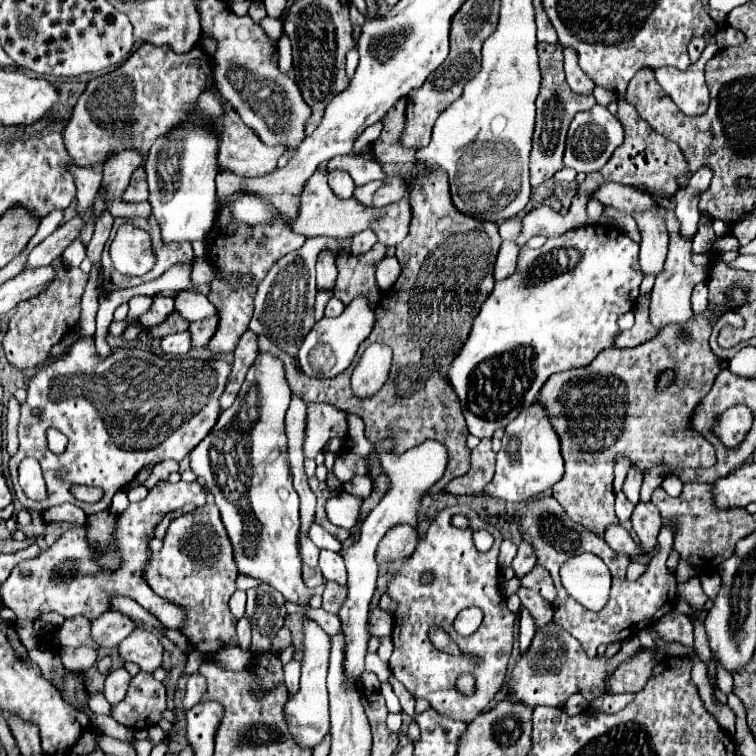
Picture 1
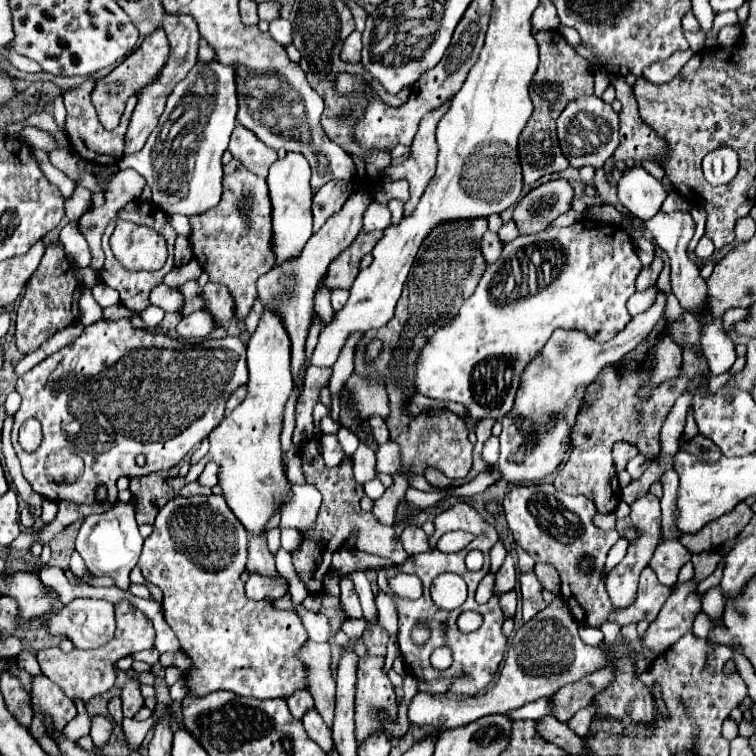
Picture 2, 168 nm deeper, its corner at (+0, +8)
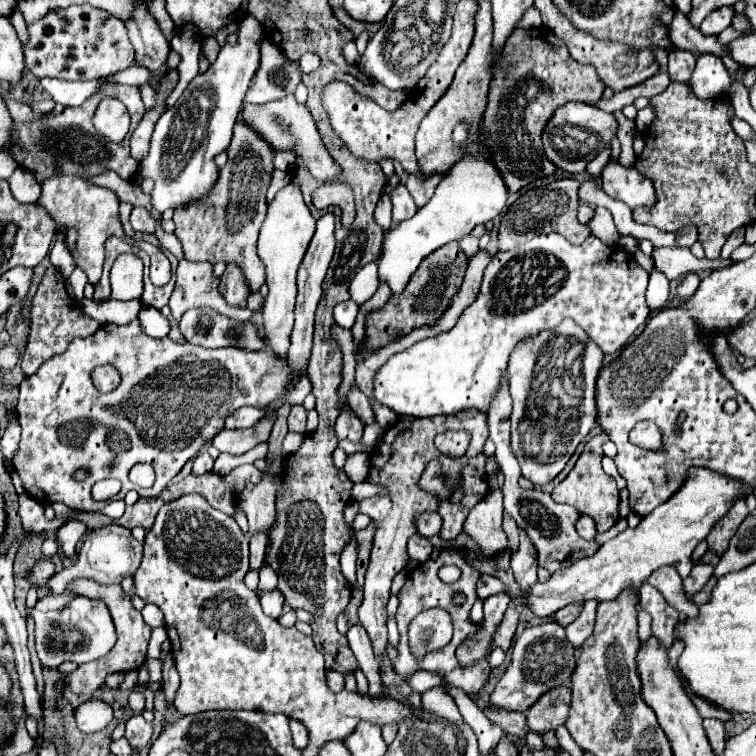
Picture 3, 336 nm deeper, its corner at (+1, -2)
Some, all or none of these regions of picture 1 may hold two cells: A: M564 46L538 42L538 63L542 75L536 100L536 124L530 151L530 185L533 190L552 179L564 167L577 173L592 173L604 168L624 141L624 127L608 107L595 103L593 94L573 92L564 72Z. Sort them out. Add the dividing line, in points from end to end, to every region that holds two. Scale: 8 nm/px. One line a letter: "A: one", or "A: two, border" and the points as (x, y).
A: two, border (596, 104), (587, 110), (578, 112), (569, 121), (562, 158), (564, 166)

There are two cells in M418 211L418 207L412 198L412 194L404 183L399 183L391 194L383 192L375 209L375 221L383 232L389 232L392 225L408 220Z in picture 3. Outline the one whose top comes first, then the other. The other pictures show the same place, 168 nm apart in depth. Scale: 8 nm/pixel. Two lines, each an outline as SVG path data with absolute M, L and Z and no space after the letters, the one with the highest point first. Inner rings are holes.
M399 183L397 187L391 191L389 196L393 204L391 215L392 225L408 220L417 213L418 207L412 198L412 194L408 192L408 189L404 183Z
M383 192L381 195L378 204L375 209L375 221L377 225L380 225L383 232L389 232L389 229L392 227L391 224L391 215L392 215L393 204L390 200L389 194Z

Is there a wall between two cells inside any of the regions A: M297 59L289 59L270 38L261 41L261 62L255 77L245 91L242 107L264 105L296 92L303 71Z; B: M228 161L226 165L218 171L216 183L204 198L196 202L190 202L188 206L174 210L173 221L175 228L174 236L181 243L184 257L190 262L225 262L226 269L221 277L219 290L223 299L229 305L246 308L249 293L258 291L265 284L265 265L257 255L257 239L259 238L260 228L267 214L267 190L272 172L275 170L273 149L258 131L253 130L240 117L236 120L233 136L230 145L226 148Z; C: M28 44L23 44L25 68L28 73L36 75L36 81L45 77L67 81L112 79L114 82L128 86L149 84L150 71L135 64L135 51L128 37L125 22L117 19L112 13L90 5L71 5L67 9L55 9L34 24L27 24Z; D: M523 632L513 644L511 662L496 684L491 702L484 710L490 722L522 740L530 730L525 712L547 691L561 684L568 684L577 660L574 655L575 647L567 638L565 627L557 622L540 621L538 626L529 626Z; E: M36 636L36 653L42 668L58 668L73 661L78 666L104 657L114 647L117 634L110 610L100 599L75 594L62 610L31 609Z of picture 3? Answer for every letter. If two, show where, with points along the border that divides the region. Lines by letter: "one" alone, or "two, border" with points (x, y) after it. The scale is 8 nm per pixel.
A: one
B: two, border (226, 264), (231, 261), (240, 267), (247, 282), (247, 287), (251, 291)
C: two, border (135, 64), (131, 64), (102, 78)
D: two, border (487, 706), (496, 709), (524, 712)
E: one

